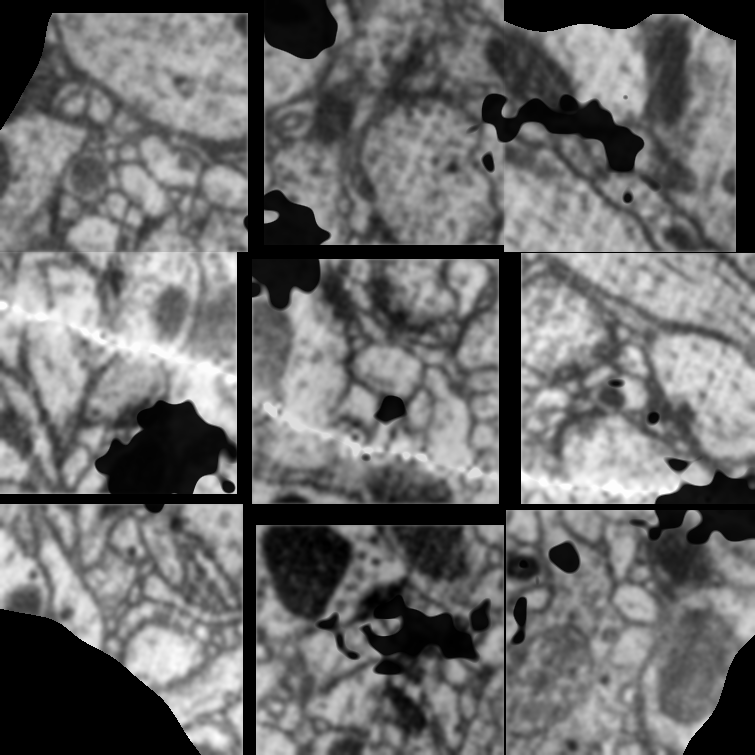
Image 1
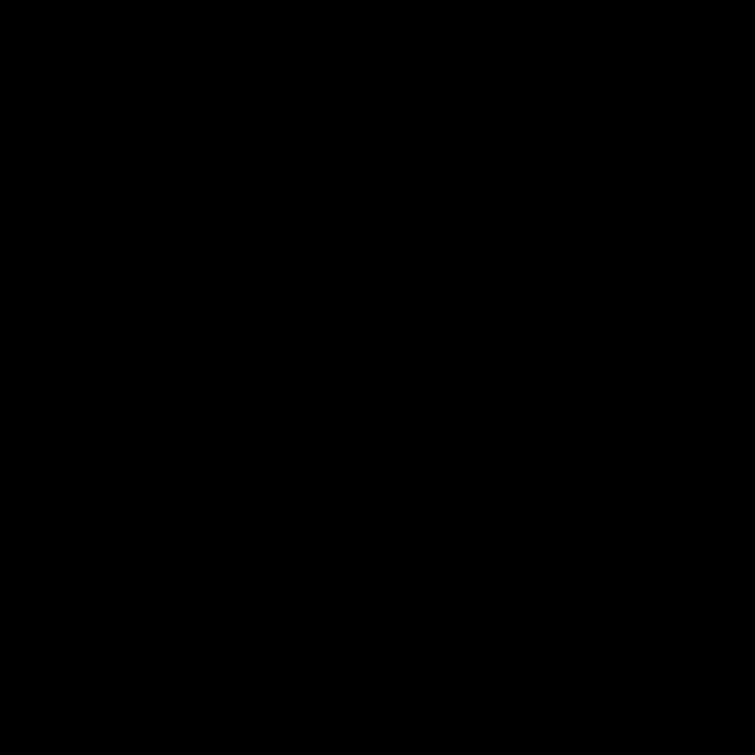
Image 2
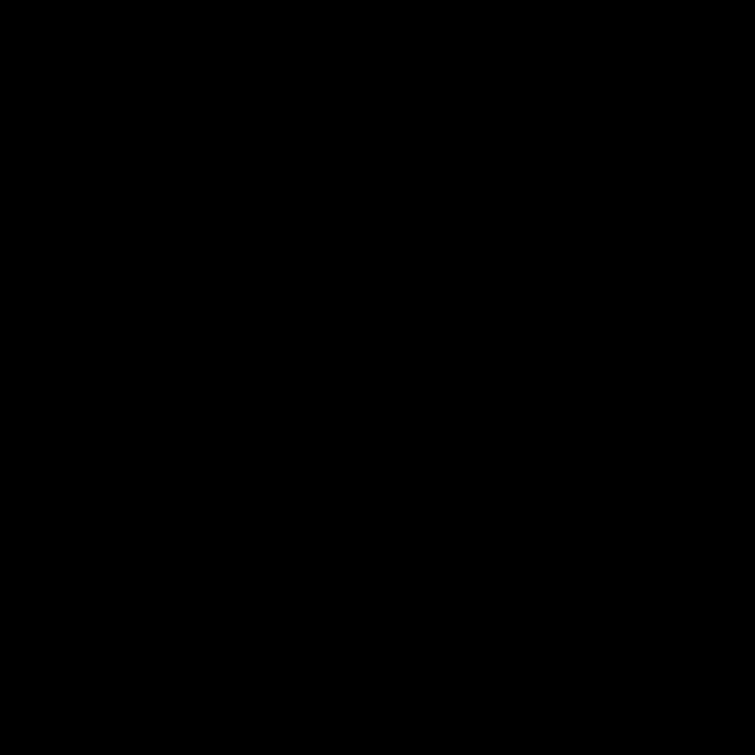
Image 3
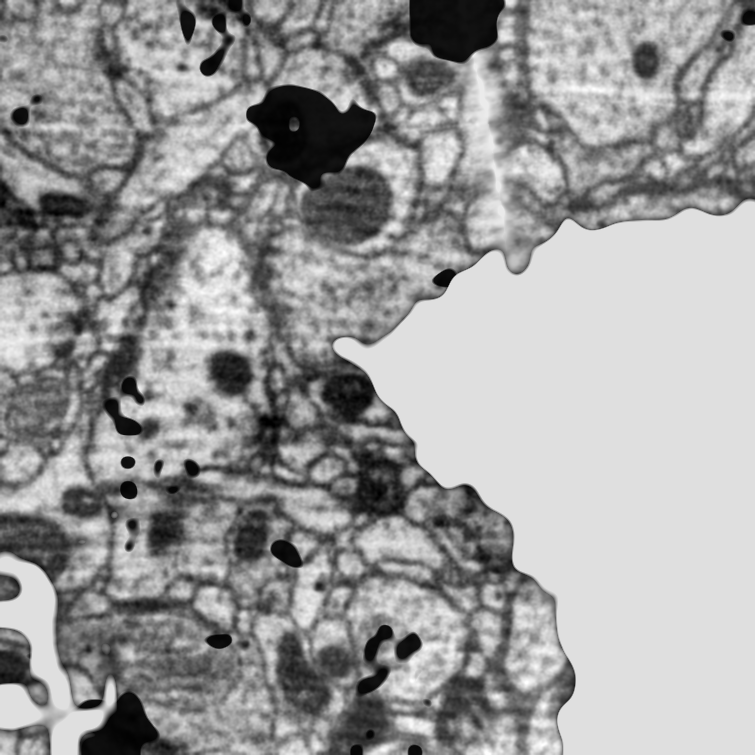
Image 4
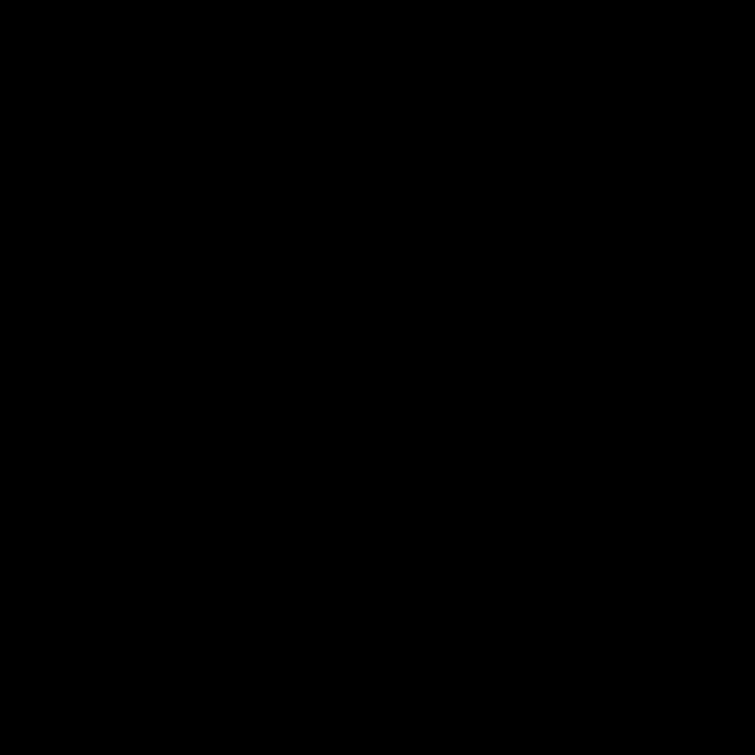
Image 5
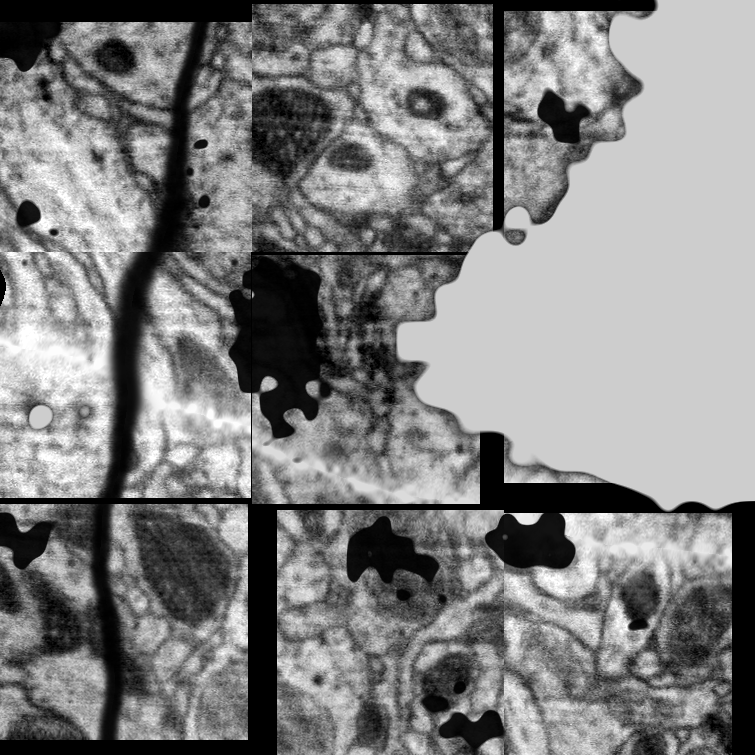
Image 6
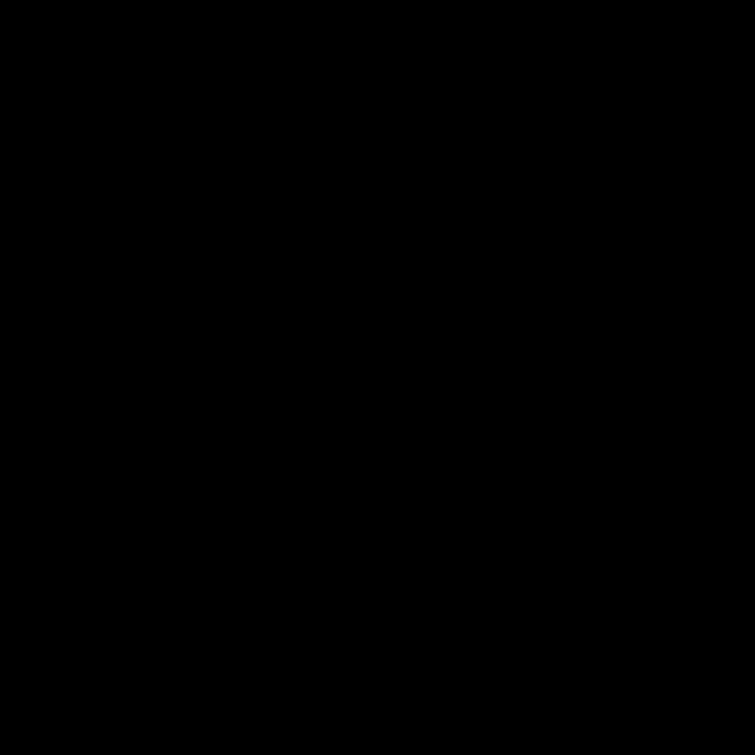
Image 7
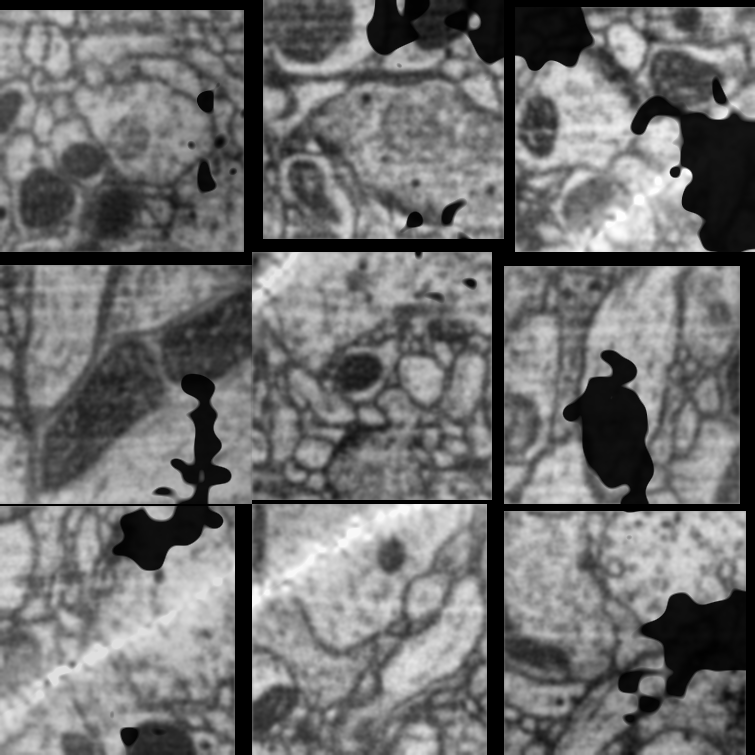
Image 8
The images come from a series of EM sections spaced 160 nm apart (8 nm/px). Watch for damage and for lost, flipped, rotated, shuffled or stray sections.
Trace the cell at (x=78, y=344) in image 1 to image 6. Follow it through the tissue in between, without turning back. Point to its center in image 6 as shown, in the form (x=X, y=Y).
(x=424, y=106)

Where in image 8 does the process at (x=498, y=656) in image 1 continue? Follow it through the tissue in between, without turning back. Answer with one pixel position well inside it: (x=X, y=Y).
(x=481, y=89)

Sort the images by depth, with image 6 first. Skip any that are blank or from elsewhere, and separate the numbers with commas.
6, 8, 4, 1

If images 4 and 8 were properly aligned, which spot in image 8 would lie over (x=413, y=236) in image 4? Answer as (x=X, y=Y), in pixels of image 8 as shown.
(x=679, y=225)

